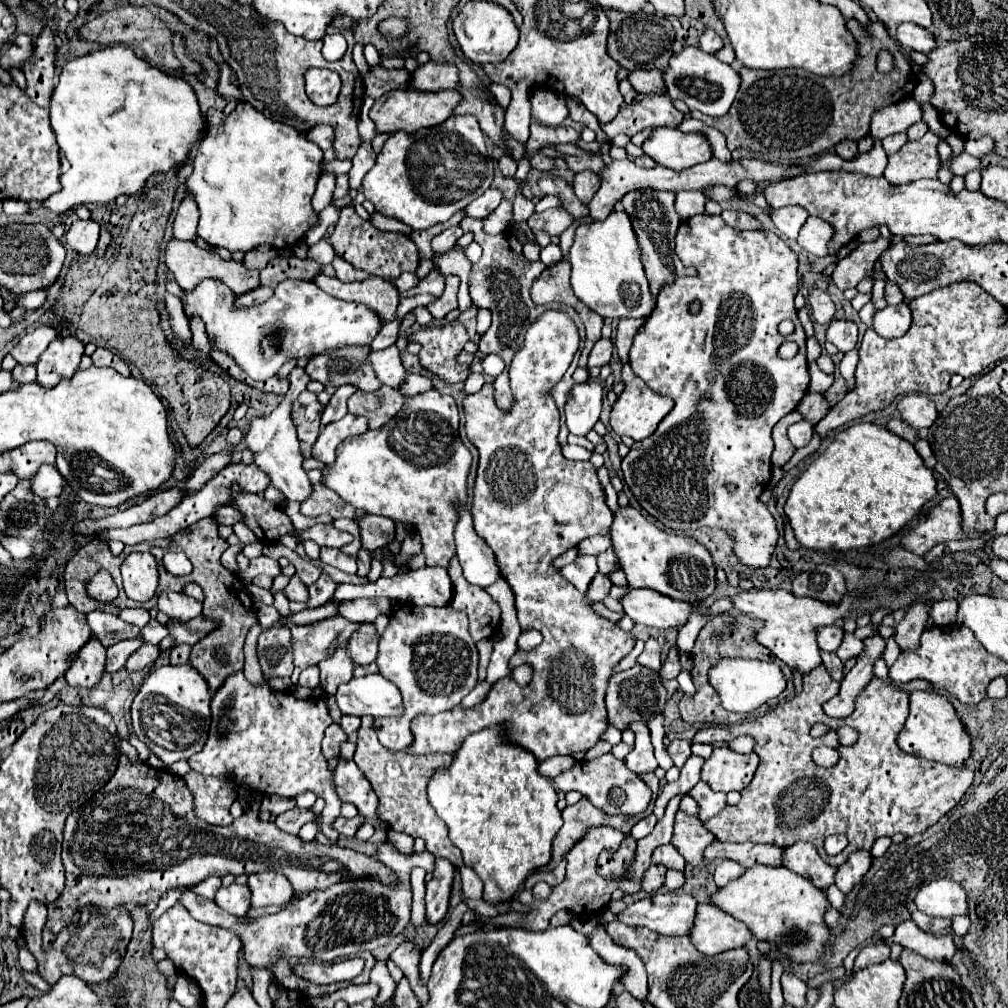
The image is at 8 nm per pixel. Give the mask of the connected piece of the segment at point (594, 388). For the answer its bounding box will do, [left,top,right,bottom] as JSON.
[564,379,602,437]

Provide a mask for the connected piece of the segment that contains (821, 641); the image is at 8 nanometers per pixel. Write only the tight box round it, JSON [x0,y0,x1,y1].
[816,625,842,651]

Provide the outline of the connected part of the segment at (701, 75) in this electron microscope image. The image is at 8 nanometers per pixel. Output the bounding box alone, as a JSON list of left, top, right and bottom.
[662,47,740,117]

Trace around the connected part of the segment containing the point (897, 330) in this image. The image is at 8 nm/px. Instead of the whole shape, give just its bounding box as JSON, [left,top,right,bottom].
[872,305,912,339]

